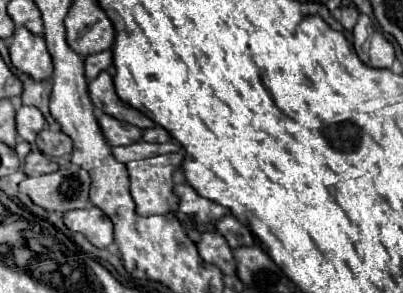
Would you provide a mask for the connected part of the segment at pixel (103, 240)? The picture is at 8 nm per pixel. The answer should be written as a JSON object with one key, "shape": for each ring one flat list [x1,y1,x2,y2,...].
{"shape":[[95,206,65,212,65,226,73,232,85,234,85,238,97,248,107,248,113,244,113,224]]}

